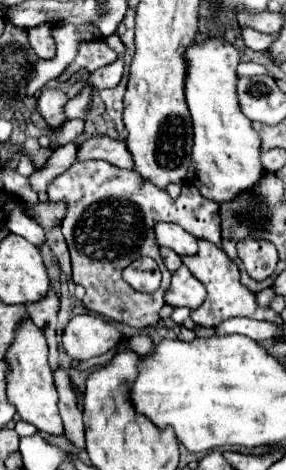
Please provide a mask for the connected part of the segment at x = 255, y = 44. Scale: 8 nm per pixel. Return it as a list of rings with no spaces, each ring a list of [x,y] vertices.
[[[243,28],[243,40],[245,40],[245,46],[251,48],[251,50],[257,50],[257,52],[263,52],[269,48],[269,42],[265,42],[265,34],[261,32],[255,32],[251,28]]]

